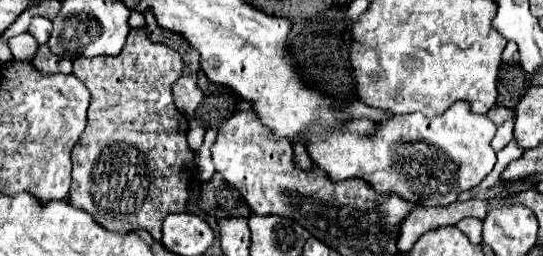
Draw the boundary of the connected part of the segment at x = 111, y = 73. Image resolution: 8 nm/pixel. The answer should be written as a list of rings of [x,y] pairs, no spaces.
[[[131,30],[129,36],[127,36],[127,42],[125,42],[125,48],[117,58],[97,56],[97,58],[77,58],[73,62],[73,74],[89,88],[93,98],[91,98],[91,106],[89,106],[87,128],[81,134],[79,142],[75,144],[73,156],[71,156],[71,160],[73,160],[73,184],[71,184],[71,192],[69,192],[69,204],[79,208],[79,210],[87,210],[91,216],[95,216],[99,226],[103,226],[105,230],[119,232],[119,234],[135,232],[135,230],[147,230],[153,236],[153,240],[161,240],[161,224],[163,224],[165,216],[171,214],[171,212],[185,212],[187,210],[187,202],[189,202],[189,190],[187,188],[189,188],[189,180],[191,180],[193,170],[195,170],[195,152],[189,148],[187,138],[185,138],[189,124],[187,124],[185,116],[175,108],[173,94],[171,94],[171,84],[181,76],[181,70],[183,70],[181,56],[165,44],[151,42],[147,38],[145,30]]]

